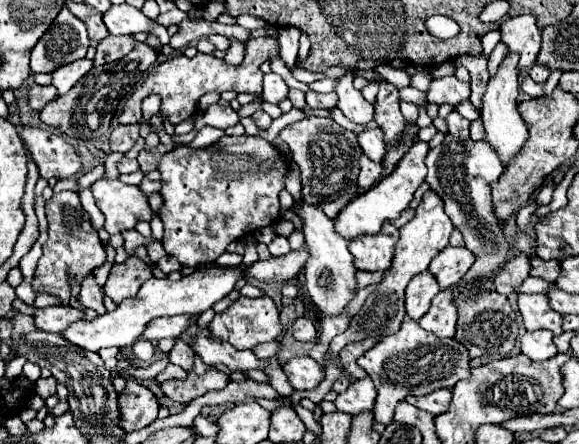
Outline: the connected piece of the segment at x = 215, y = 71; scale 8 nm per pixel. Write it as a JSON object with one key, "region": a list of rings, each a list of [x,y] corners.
{"region":[[[260,37],[260,39],[252,39],[246,43],[244,49],[244,61],[240,65],[230,65],[224,59],[216,59],[214,55],[204,55],[204,53],[196,53],[192,59],[186,55],[174,55],[158,65],[154,65],[150,69],[150,75],[146,77],[144,85],[126,101],[118,121],[120,125],[128,125],[128,123],[138,123],[142,119],[142,101],[148,95],[158,95],[162,99],[160,105],[160,117],[166,121],[170,121],[172,125],[182,123],[186,119],[190,119],[196,109],[198,109],[198,99],[210,91],[234,91],[234,93],[254,93],[254,95],[262,95],[262,71],[260,65],[264,61],[270,61],[272,57],[278,57],[278,41],[272,37]]]}

